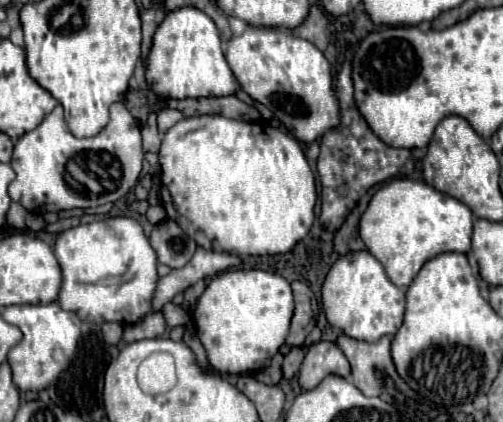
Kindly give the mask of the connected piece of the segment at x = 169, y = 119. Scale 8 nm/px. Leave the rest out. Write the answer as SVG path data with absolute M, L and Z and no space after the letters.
M162 110L158 114L158 132L166 132L170 126L174 126L178 120L182 120L182 114L178 110Z

